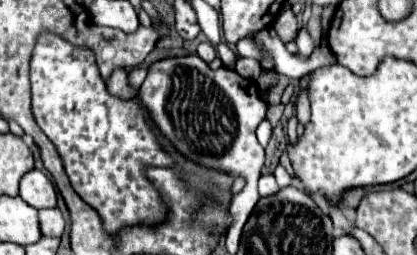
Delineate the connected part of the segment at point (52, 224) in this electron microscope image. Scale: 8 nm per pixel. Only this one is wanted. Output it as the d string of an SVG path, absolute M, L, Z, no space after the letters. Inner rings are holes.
M58 207L42 209L42 211L38 211L38 217L40 217L40 231L42 231L42 235L46 235L46 237L60 237L64 233L66 221L64 221L64 217L62 217Z

